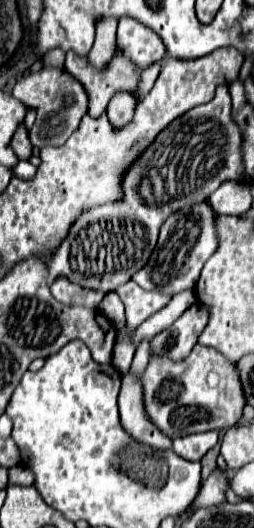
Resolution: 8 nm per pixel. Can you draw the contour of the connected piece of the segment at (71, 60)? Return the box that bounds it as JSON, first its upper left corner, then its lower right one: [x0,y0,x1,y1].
[64,50,142,118]

